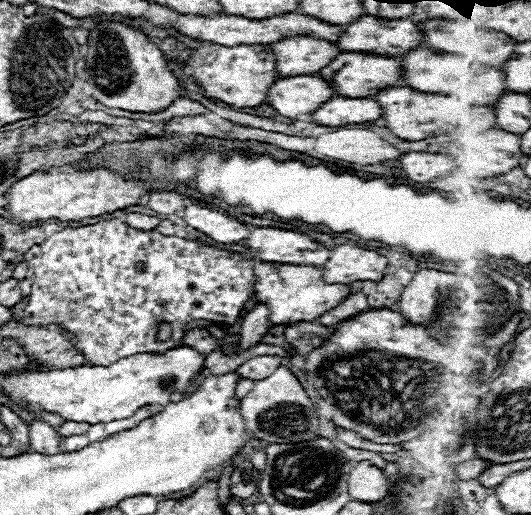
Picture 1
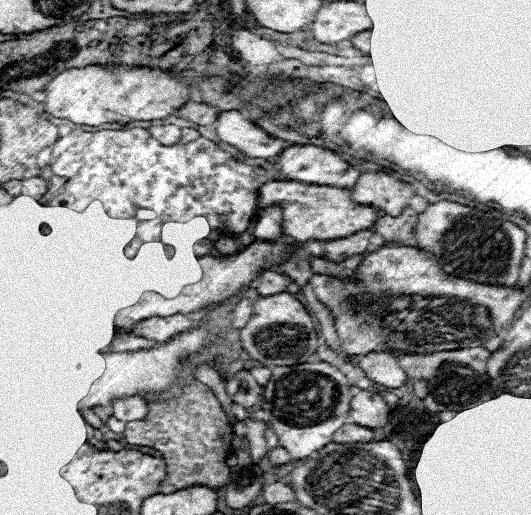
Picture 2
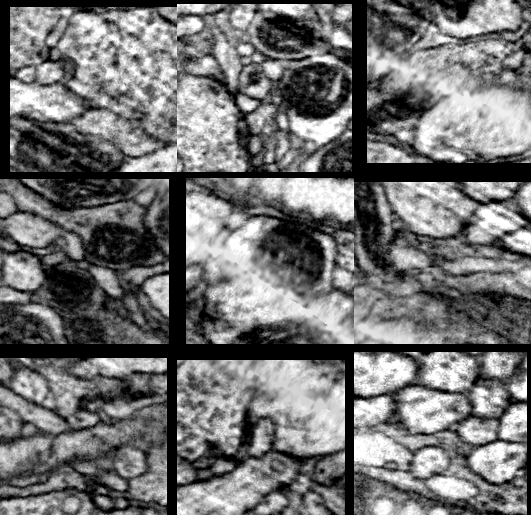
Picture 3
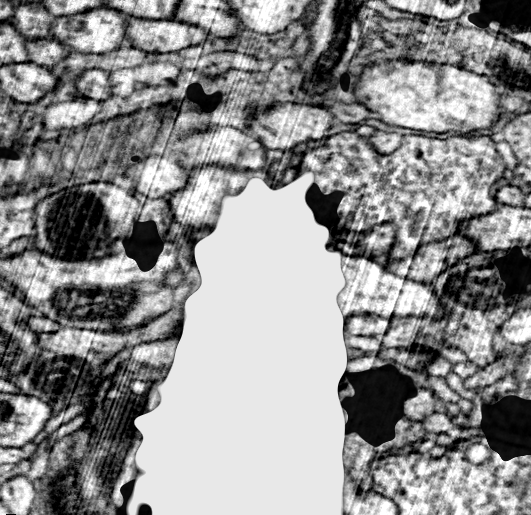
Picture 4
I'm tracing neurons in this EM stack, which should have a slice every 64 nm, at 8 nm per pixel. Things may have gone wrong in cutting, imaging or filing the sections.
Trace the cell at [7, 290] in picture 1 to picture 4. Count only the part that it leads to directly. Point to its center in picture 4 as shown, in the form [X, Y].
[509, 195]

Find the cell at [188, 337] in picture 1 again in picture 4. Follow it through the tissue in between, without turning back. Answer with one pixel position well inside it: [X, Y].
[377, 240]

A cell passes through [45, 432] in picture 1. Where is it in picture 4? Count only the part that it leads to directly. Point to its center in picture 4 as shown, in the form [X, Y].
[522, 327]

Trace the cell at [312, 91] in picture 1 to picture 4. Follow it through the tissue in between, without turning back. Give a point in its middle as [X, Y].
[211, 14]

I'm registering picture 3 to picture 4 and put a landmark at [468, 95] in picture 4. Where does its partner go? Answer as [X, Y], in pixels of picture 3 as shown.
[456, 123]

